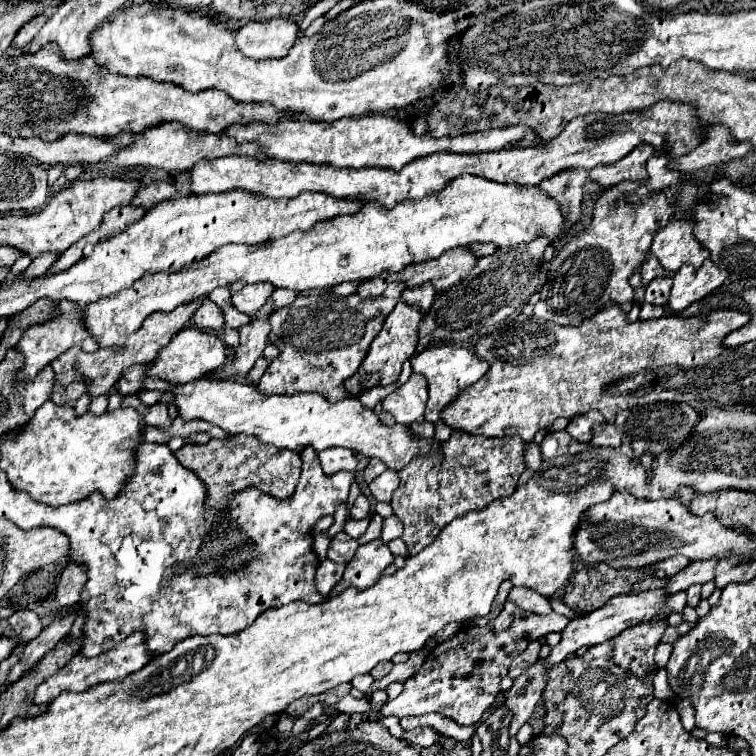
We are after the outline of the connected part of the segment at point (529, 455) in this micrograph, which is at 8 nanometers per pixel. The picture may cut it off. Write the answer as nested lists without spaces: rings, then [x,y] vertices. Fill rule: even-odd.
[[[537,444],[525,446],[523,456],[525,456],[525,466],[527,466],[529,470],[535,472],[535,470],[541,466],[541,452],[539,452],[539,446],[537,446]]]

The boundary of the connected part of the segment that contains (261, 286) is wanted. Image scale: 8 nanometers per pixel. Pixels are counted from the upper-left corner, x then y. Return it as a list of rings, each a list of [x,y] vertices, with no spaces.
[[[267,282],[247,284],[241,292],[237,292],[237,294],[231,296],[231,304],[239,312],[255,316],[255,312],[259,312],[259,308],[263,308],[263,304],[269,300],[269,296],[273,294],[273,290],[275,290],[275,286],[267,284]]]

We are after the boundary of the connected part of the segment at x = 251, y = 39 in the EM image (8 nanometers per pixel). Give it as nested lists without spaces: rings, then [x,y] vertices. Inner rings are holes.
[[[273,18],[269,22],[247,22],[235,32],[239,52],[253,60],[283,58],[297,40],[297,24],[289,18]]]

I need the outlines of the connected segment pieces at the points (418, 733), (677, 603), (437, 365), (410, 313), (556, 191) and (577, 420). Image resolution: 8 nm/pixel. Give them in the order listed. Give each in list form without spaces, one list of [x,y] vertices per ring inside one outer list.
[[[423,726],[423,728],[413,728],[413,730],[405,732],[403,738],[407,742],[417,744],[417,746],[433,746],[433,744],[437,744],[441,740],[441,734],[437,730],[433,730],[433,728],[429,728],[429,726]]]
[[[685,592],[671,594],[671,600],[667,600],[667,608],[671,612],[683,612],[683,608],[685,608]]]
[[[453,344],[425,348],[421,354],[417,354],[411,360],[411,366],[413,366],[413,372],[423,374],[429,384],[429,402],[427,402],[427,410],[425,410],[425,420],[429,420],[429,422],[439,422],[443,408],[447,408],[459,396],[461,390],[475,384],[489,370],[489,364],[485,360],[477,358],[477,354],[471,352],[471,348],[453,346]]]
[[[399,302],[395,306],[395,310],[385,318],[381,332],[371,342],[371,348],[369,348],[367,358],[363,360],[359,372],[343,382],[349,396],[357,396],[363,390],[363,380],[367,380],[367,376],[373,376],[373,374],[379,374],[379,386],[381,388],[397,382],[403,362],[413,354],[413,350],[417,346],[417,324],[419,324],[419,320],[421,320],[421,312],[415,310],[413,306],[407,306],[405,302]]]
[[[563,170],[539,184],[551,200],[559,204],[559,210],[563,212],[565,224],[563,230],[573,226],[581,218],[581,198],[583,198],[583,184],[587,180],[587,172],[581,170]]]
[[[593,410],[593,412],[587,412],[587,414],[581,414],[581,416],[575,416],[571,418],[569,426],[567,426],[567,432],[577,440],[577,442],[585,442],[585,440],[591,440],[591,428],[593,424],[597,422],[603,422],[603,416]]]

